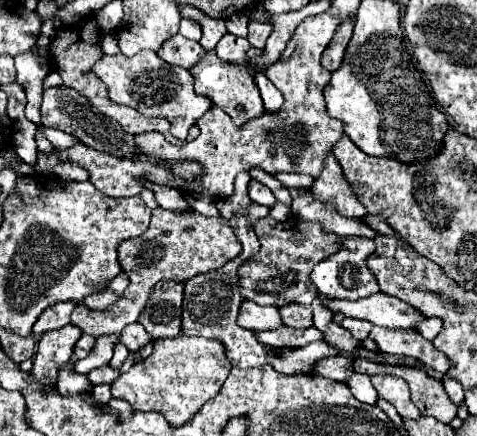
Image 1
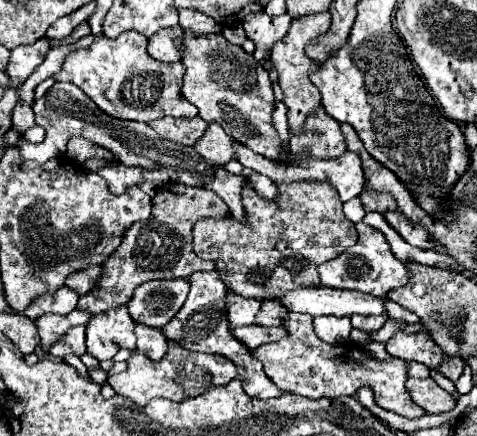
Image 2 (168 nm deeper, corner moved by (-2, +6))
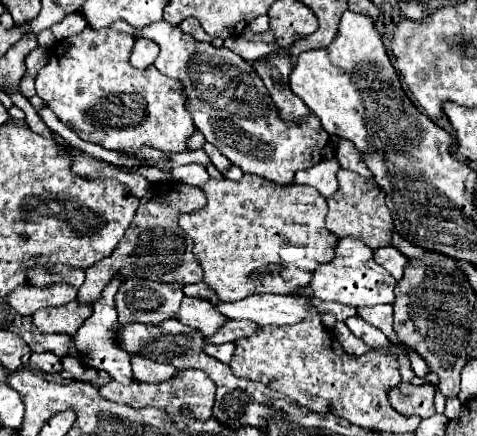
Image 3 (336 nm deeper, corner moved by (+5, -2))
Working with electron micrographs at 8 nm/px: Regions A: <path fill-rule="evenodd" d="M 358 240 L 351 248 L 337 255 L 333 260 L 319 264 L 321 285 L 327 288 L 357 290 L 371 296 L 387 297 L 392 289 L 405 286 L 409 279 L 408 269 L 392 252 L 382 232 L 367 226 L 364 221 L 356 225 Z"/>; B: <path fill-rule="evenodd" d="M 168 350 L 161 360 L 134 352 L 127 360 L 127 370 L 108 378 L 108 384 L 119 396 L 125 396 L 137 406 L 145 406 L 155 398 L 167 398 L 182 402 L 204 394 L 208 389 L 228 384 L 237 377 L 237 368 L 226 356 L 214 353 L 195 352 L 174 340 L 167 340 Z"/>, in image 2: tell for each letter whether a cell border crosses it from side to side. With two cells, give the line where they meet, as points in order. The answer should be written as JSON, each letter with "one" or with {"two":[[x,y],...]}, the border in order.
{"A":"one","B":"one"}

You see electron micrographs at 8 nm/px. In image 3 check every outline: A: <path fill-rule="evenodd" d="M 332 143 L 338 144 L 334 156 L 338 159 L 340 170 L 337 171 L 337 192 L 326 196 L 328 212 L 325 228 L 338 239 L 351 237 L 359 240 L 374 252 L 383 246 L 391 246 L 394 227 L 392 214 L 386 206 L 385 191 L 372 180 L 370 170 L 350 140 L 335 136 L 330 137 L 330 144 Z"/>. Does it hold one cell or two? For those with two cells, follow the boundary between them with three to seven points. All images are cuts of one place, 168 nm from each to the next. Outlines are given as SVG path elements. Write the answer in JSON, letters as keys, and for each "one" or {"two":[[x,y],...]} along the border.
{"A":{"two":[[340,169],[352,170],[371,178]]}}

